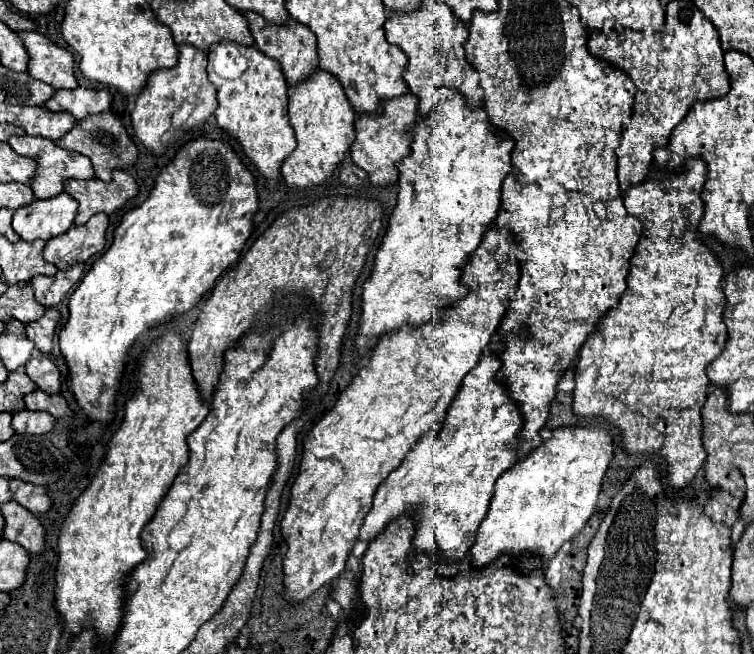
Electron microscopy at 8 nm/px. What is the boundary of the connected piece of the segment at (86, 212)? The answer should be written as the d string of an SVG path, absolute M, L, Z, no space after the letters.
M114 171L112 183L100 179L68 179L64 191L80 203L74 225L84 225L96 213L112 215L138 193L138 185L126 171Z

